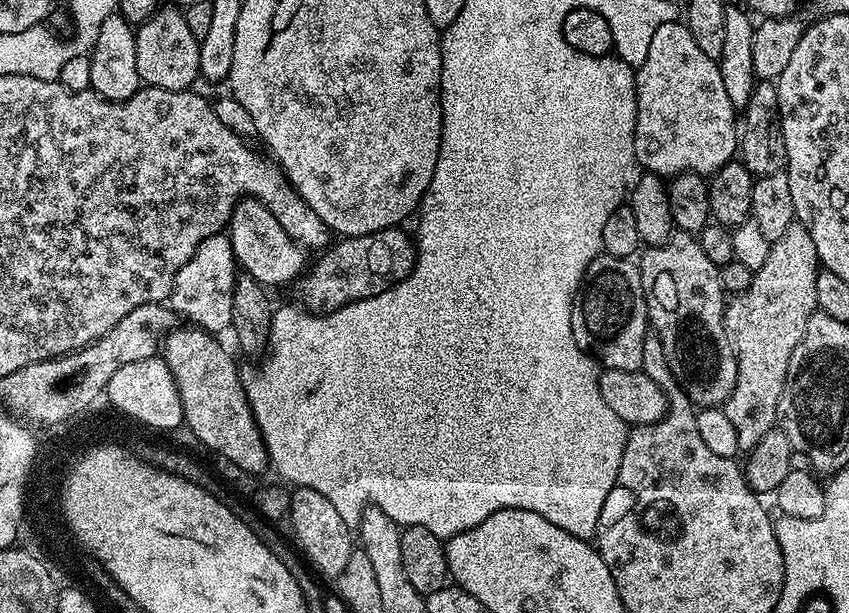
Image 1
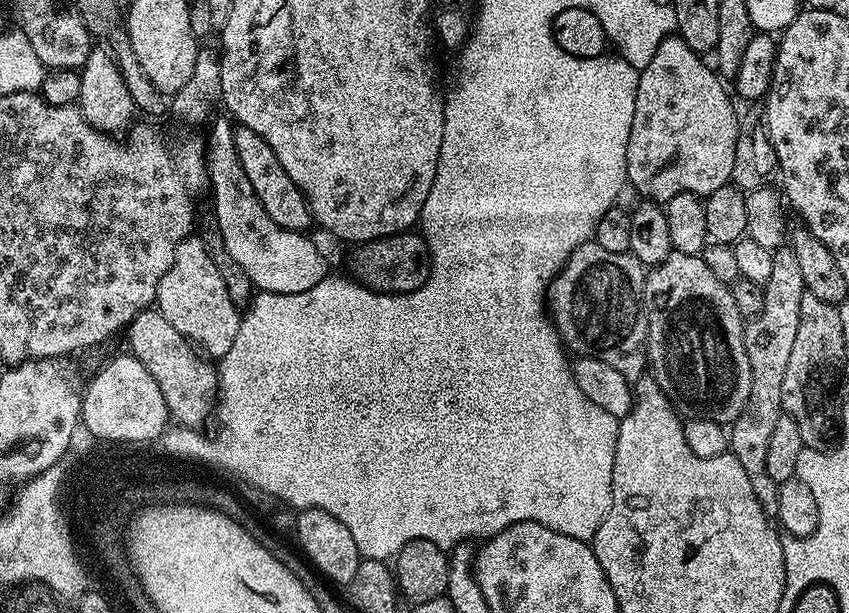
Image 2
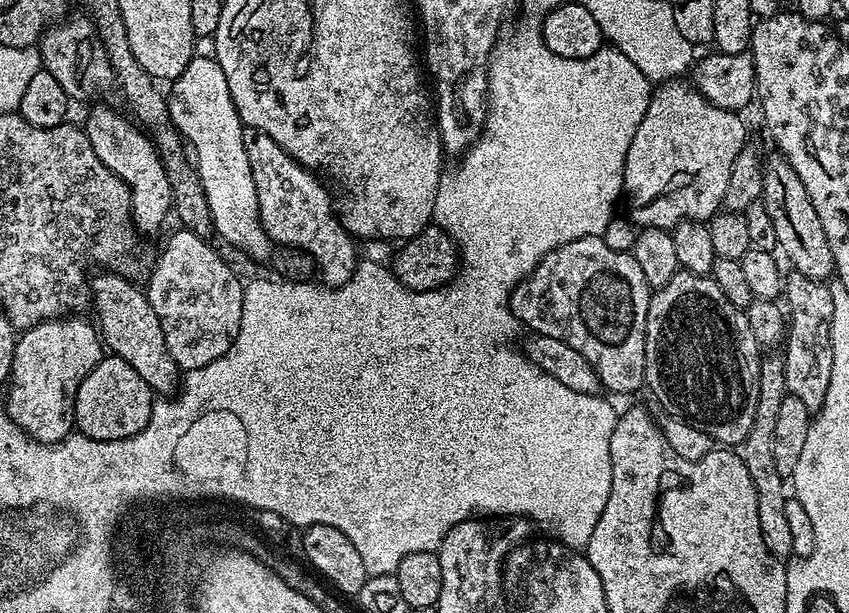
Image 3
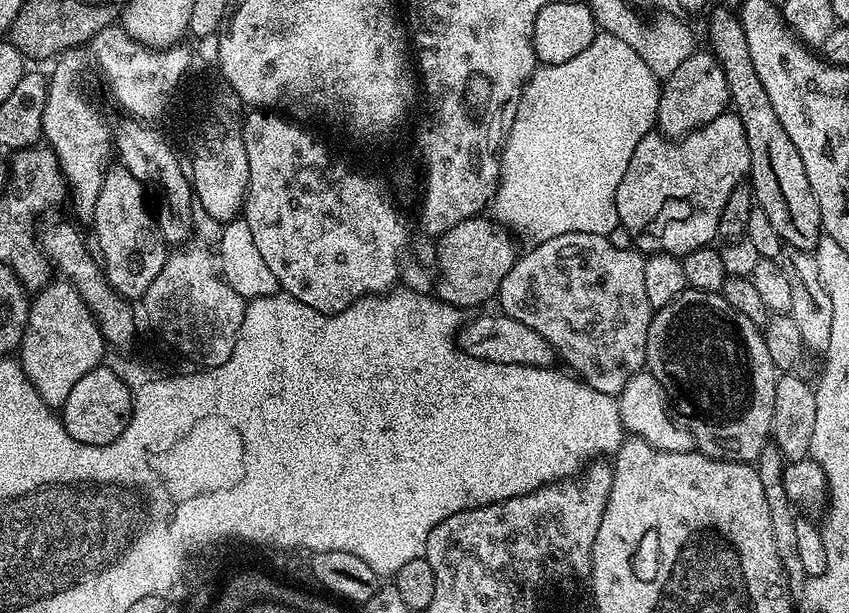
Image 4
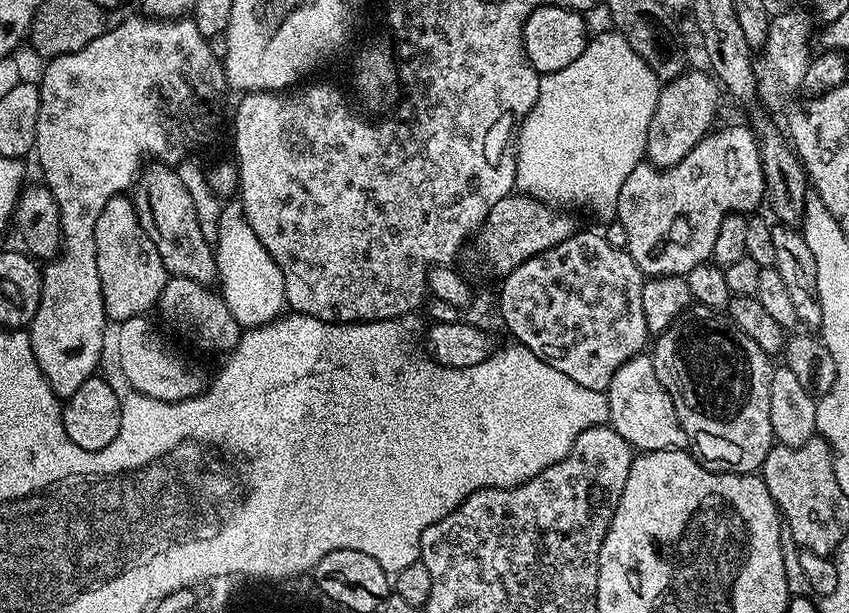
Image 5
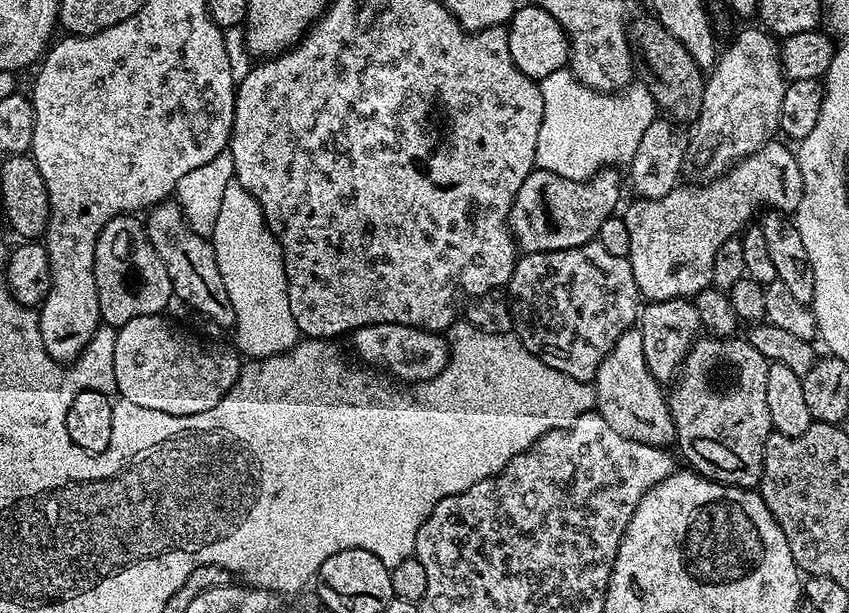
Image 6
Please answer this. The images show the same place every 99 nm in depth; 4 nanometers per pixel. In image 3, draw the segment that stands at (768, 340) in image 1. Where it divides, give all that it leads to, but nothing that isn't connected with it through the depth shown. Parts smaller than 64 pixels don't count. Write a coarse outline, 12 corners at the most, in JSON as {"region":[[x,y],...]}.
{"region":[[784,361],[760,362],[754,426],[739,445],[754,482],[762,538],[793,555],[786,477],[774,463],[774,425],[786,395]]}

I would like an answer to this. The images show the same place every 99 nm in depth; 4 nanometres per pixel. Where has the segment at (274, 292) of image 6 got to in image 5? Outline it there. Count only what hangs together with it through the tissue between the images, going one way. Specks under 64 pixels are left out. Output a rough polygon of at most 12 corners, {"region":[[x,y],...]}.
{"region":[[239,201],[220,211],[218,291],[241,329],[285,311],[282,270]]}

